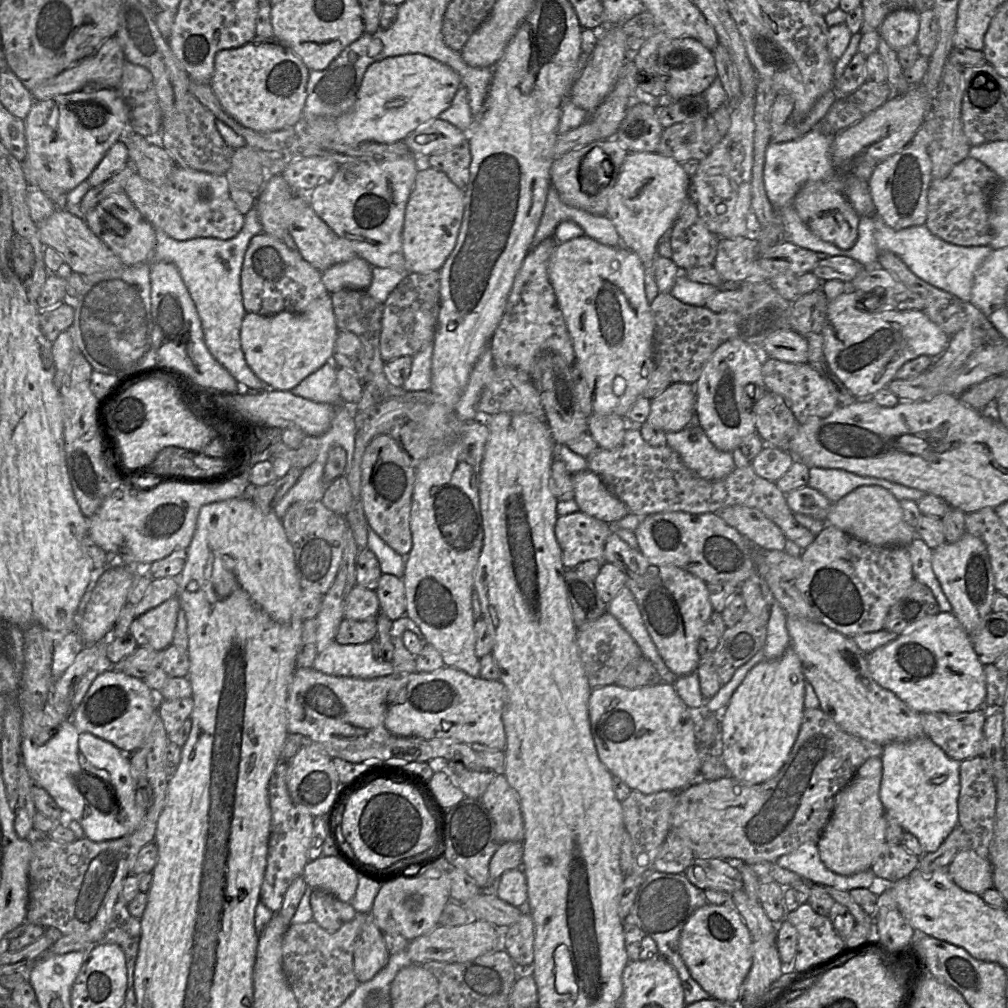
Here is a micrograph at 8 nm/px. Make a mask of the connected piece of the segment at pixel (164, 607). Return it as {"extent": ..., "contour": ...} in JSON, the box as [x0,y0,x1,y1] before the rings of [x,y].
{"extent":[129,597,180,651],"contour":[[[172,597],[134,619],[129,634],[134,637],[138,646],[163,651],[172,645],[180,609],[179,598]]]}

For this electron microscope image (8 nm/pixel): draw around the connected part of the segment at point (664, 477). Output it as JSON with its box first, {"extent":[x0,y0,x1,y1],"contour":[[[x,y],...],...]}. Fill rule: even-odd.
{"extent":[588,428,816,549],"contour":[[[627,428],[623,443],[612,450],[598,448],[588,458],[588,467],[628,507],[630,513],[647,516],[654,513],[683,511],[691,514],[717,513],[723,508],[741,505],[761,511],[801,549],[810,546],[816,536],[800,525],[788,507],[785,494],[774,482],[756,474],[751,465],[735,468],[719,480],[708,480],[691,471],[668,445],[653,447],[645,442],[639,428]]]}

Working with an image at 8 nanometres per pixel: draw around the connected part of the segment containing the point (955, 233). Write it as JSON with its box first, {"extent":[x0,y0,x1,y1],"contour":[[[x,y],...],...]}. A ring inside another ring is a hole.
{"extent":[925,156,1000,246],"contour":[[[968,156],[943,179],[932,179],[927,193],[925,226],[932,234],[959,246],[990,243],[989,201],[1000,178],[982,162]]]}

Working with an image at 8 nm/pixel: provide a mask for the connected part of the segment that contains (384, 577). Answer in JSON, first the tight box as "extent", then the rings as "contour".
{"extent":[375,574,406,621],"contour":[[[382,574],[375,590],[380,611],[391,621],[406,616],[406,597],[402,578],[391,574]]]}

